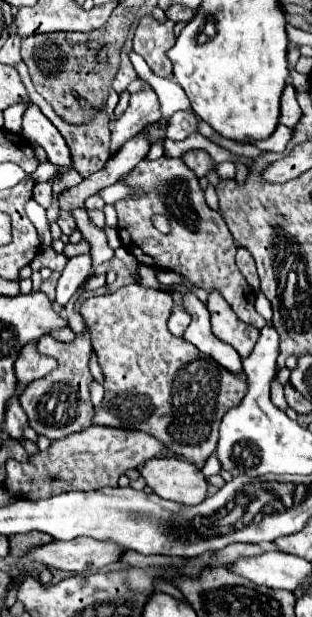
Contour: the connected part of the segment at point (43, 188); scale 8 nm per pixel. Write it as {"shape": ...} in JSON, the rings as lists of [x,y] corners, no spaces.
{"shape":[[[49,182],[35,184],[35,188],[33,188],[33,200],[39,202],[43,208],[49,208],[49,204],[51,204],[51,184]]]}

